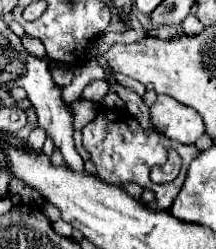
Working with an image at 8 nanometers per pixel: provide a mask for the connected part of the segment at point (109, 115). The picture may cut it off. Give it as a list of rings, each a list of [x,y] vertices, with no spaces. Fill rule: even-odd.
[[[102,106],[96,110],[96,118],[82,128],[82,142],[100,172],[100,180],[104,180],[106,184],[116,184],[116,186],[122,186],[124,182],[136,182],[142,188],[150,188],[156,194],[156,198],[146,206],[154,211],[168,210],[172,206],[172,200],[176,198],[176,194],[182,188],[190,162],[200,154],[200,150],[194,144],[178,144],[178,154],[184,160],[180,178],[176,178],[168,184],[154,184],[150,180],[150,168],[162,166],[166,162],[172,140],[160,132],[142,128],[138,124],[138,120],[132,114],[128,114],[126,110],[112,110],[112,108],[102,108]]]

